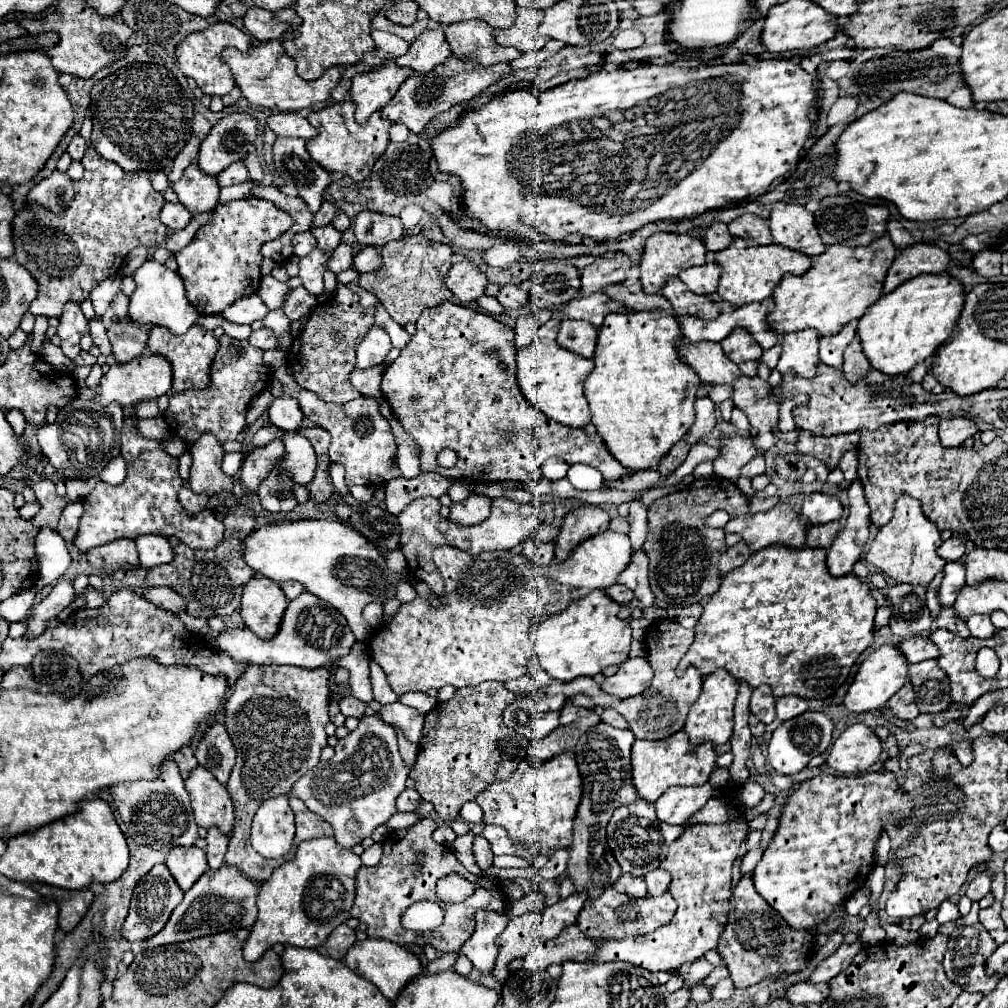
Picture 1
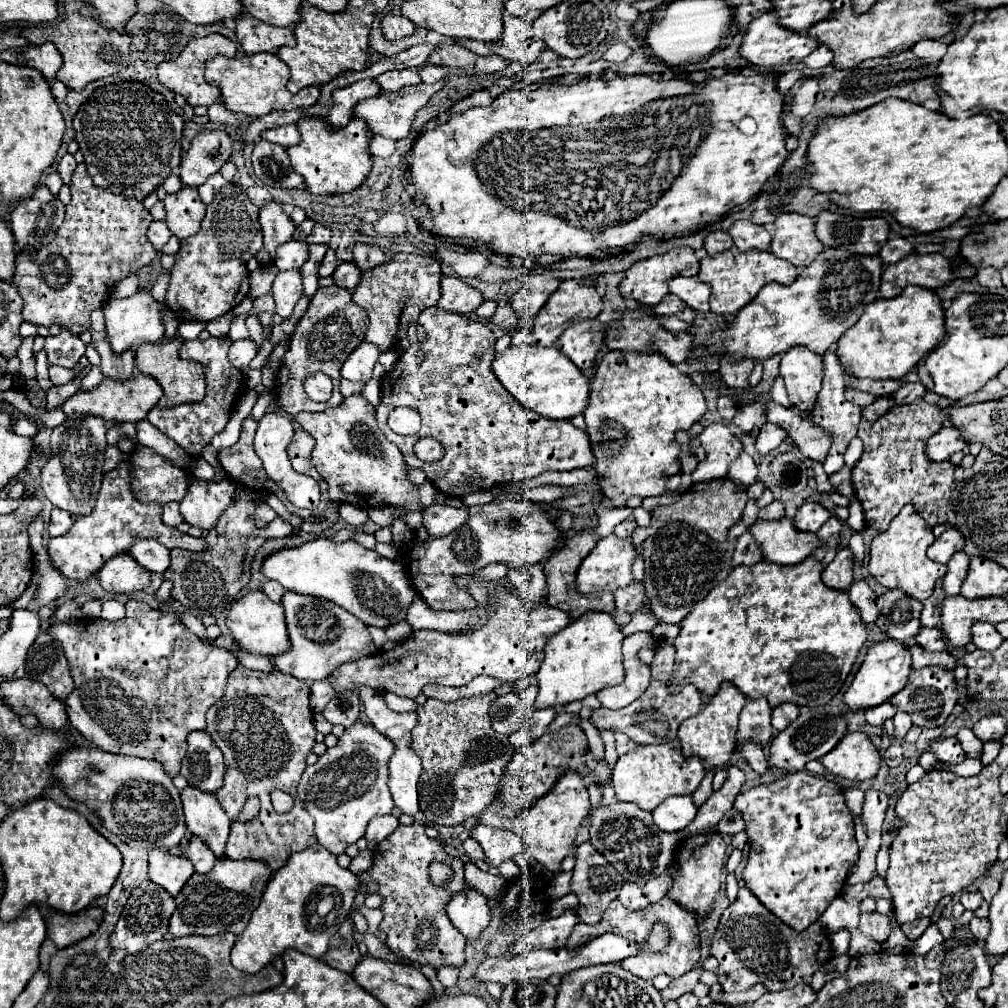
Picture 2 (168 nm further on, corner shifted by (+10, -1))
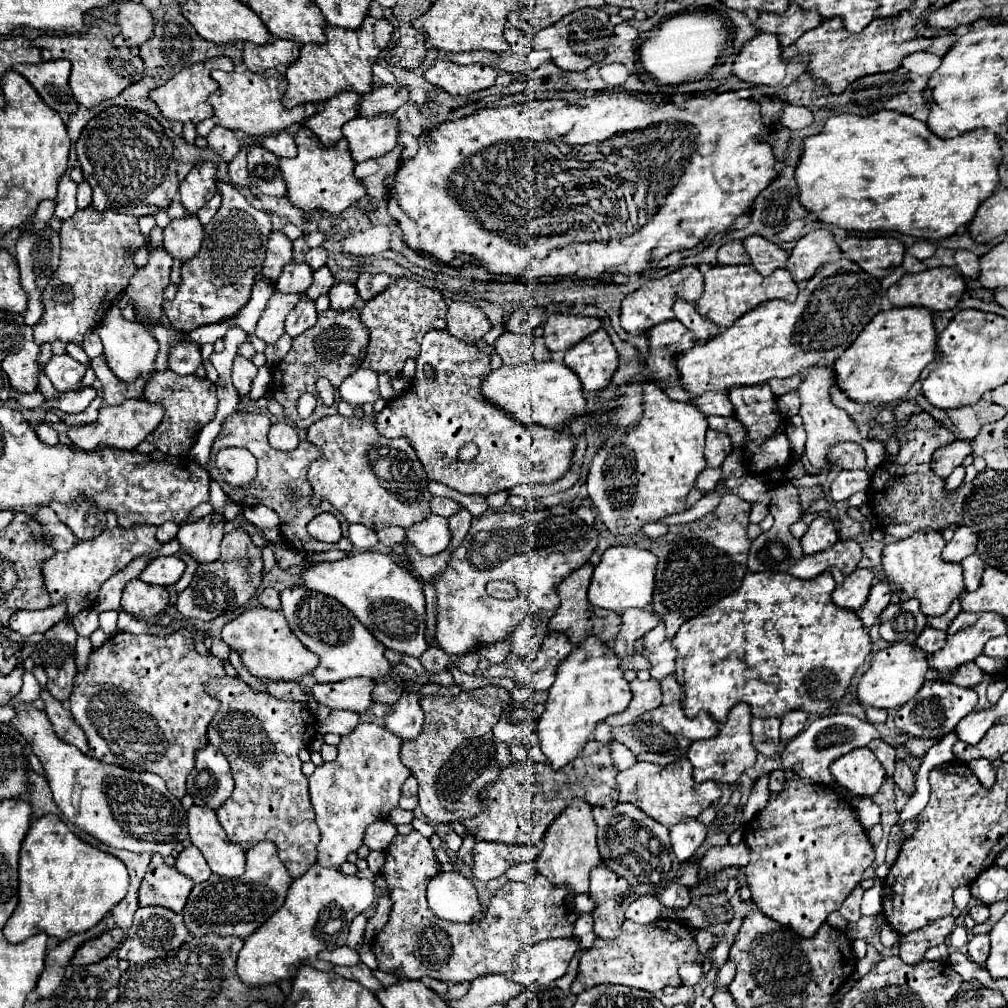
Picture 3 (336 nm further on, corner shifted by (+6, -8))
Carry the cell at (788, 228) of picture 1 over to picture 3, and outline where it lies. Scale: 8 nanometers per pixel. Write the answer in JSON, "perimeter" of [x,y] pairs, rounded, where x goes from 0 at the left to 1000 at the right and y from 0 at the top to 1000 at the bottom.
{"perimeter":[[[811,227],[801,231],[789,241],[783,253],[781,267],[789,279],[803,279],[814,265],[824,259],[832,259],[836,249],[828,241],[828,235],[820,227]]]}

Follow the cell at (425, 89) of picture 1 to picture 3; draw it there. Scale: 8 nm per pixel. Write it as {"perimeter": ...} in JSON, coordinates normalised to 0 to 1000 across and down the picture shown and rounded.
{"perimeter":[[[388,114],[370,118],[352,116],[342,122],[340,136],[346,140],[352,162],[384,154],[394,144],[394,118]]]}

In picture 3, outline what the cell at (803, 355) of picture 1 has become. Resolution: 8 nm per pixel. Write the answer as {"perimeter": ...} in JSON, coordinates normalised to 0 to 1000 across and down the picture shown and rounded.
{"perimeter":[[[805,364],[799,368],[799,378],[793,384],[793,392],[795,392],[795,408],[793,412],[797,414],[797,422],[801,428],[801,441],[799,441],[799,453],[803,455],[803,459],[809,465],[818,465],[820,463],[820,451],[824,447],[826,441],[834,439],[834,438],[848,438],[852,441],[858,443],[860,447],[860,461],[868,463],[874,461],[878,455],[878,443],[874,438],[858,438],[848,422],[848,418],[842,414],[840,408],[828,404],[824,400],[822,394],[822,386],[828,382],[828,370],[826,366],[818,366],[818,364]]]}

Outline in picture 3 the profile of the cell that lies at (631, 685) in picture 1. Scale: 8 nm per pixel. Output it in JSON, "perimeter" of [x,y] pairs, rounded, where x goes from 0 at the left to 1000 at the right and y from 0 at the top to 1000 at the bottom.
{"perimeter":[[[644,674],[644,676],[626,676],[626,688],[628,688],[628,693],[624,697],[624,701],[614,707],[614,709],[606,709],[600,717],[606,719],[606,721],[614,721],[614,719],[622,719],[626,715],[630,715],[634,709],[642,707],[642,705],[648,705],[656,699],[656,682],[652,676]]]}

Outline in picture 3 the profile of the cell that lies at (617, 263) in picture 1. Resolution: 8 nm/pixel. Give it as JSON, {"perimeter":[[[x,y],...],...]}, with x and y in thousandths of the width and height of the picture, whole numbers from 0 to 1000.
{"perimeter":[[[547,313],[539,324],[539,336],[545,348],[564,348],[564,344],[570,344],[576,336],[596,326],[596,322],[598,320],[588,314]]]}

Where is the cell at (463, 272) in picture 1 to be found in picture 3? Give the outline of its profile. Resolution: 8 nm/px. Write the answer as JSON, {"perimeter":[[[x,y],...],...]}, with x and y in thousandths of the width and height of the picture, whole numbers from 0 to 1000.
{"perimeter":[[[457,299],[445,301],[443,328],[449,334],[465,342],[471,342],[479,336],[479,332],[485,326],[487,326],[487,320],[483,318],[481,311],[475,305],[469,305],[467,301],[457,301]]]}

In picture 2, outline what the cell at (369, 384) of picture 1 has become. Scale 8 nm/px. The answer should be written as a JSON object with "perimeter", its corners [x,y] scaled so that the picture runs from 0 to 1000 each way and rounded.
{"perimeter":[[[338,377],[338,391],[340,393],[354,393],[354,391],[358,391],[358,387],[360,387],[360,383],[362,381],[354,381],[354,379],[348,379],[348,377]]]}

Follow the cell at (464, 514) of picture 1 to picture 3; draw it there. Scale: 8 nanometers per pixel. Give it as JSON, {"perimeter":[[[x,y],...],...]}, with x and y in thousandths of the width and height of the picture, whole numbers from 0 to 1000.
{"perimeter":[[[426,511],[422,517],[402,525],[404,539],[412,541],[418,551],[434,551],[447,539],[447,529],[441,513]]]}

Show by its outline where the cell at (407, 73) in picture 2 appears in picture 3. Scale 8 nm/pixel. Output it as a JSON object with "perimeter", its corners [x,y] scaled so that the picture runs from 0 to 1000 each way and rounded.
{"perimeter":[[[372,84],[368,92],[356,98],[356,116],[368,118],[374,114],[390,114],[406,98],[406,90],[400,84]]]}

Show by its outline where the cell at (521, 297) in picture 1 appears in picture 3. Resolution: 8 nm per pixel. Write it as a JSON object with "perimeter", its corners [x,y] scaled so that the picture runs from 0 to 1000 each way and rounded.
{"perimeter":[[[501,328],[491,340],[491,350],[495,350],[501,362],[525,360],[529,358],[529,336],[531,336],[531,330],[509,332]]]}

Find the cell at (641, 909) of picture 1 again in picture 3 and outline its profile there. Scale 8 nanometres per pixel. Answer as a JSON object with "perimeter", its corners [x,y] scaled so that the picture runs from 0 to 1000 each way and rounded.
{"perimeter":[[[620,914],[616,920],[616,928],[608,934],[590,932],[588,941],[576,945],[574,965],[566,977],[566,985],[574,987],[576,983],[582,983],[590,977],[608,975],[608,977],[622,977],[632,979],[644,985],[654,985],[660,979],[674,979],[676,969],[672,965],[672,959],[680,953],[688,955],[693,951],[693,939],[686,926],[678,920],[678,930],[662,922],[662,916],[644,916],[644,918],[632,918],[626,914]]]}

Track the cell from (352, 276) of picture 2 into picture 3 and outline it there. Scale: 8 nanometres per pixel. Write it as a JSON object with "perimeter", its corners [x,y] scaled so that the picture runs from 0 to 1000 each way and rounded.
{"perimeter":[[[334,281],[326,289],[326,299],[332,309],[344,309],[346,305],[352,303],[354,297],[356,295],[352,289],[352,283],[348,283],[348,281]]]}

